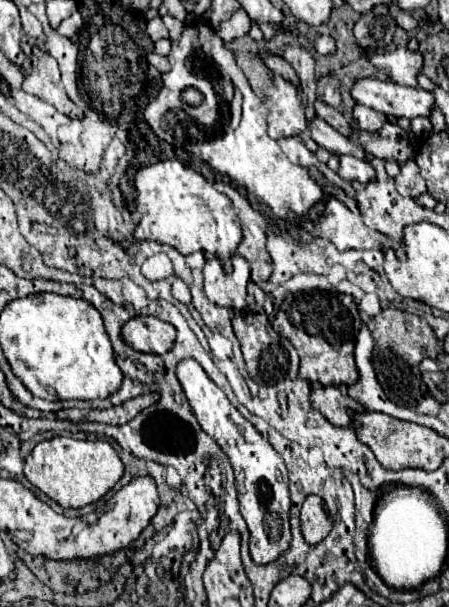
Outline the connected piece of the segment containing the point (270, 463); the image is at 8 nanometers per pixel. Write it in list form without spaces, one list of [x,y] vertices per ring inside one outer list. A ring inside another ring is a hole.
[[[184,358],[176,366],[176,376],[190,402],[190,408],[206,434],[210,434],[222,452],[228,456],[238,488],[240,512],[250,530],[250,556],[256,564],[270,564],[290,548],[290,494],[288,472],[282,456],[270,446],[270,442],[230,404],[226,394],[212,382],[204,368],[194,358]]]

